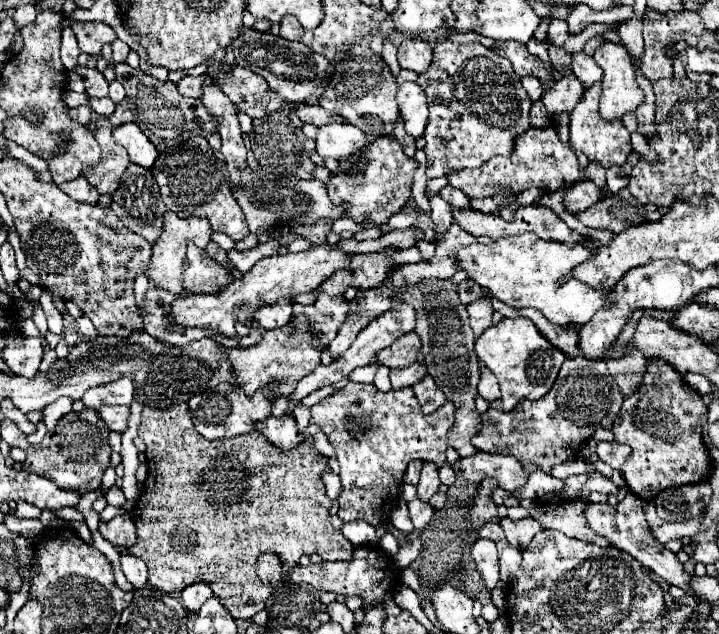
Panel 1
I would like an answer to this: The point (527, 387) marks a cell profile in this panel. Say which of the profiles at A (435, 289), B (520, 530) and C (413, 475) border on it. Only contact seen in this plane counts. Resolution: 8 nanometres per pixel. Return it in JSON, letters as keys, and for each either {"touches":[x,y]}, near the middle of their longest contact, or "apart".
{"A":{"touches":[475,350]},"B":"apart","C":"apart"}

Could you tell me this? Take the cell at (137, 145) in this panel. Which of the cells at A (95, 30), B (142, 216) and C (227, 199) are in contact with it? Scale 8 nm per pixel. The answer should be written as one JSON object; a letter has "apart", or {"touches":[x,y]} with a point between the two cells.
{"A":"apart","B":{"touches":[140,165]},"C":{"touches":[155,160]}}

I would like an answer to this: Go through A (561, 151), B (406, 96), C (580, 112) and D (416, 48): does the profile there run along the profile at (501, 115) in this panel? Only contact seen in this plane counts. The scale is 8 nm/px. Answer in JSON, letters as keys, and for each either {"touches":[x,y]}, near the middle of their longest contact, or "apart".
{"A":{"touches":[494,155]},"B":{"touches":[427,105]},"C":"apart","D":{"touches":[430,61]}}

